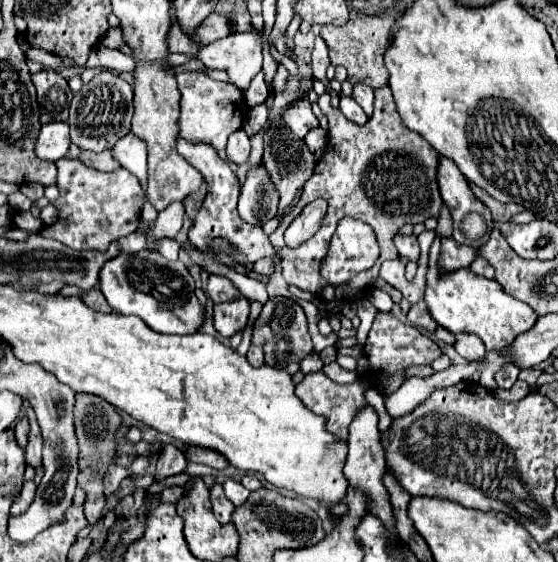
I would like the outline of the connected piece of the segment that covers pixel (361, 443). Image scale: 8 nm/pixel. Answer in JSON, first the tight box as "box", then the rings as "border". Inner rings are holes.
{"box":[345,404,395,532],"border":[[[369,404],[359,408],[359,412],[355,414],[351,426],[349,426],[349,454],[345,460],[345,476],[349,480],[351,486],[363,486],[363,490],[367,490],[367,494],[371,494],[371,502],[375,502],[375,506],[371,508],[371,514],[379,516],[379,520],[387,526],[387,530],[395,532],[395,522],[391,522],[391,506],[387,502],[387,490],[381,482],[383,478],[383,470],[385,466],[385,450],[381,446],[381,432],[377,428],[379,416],[375,412],[375,408],[371,408]]]}

